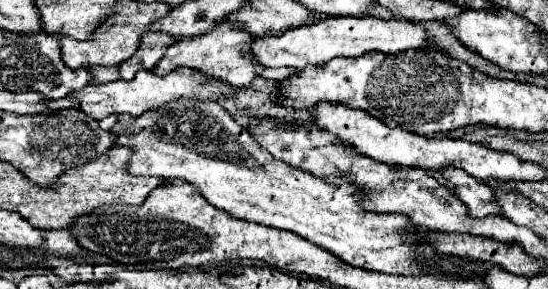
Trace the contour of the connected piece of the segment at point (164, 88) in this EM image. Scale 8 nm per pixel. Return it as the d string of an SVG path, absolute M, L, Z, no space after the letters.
M176 69L166 77L158 77L152 71L140 71L132 81L112 81L112 83L102 83L102 85L94 85L90 83L90 87L84 87L72 95L66 95L66 99L70 101L70 107L84 111L86 115L94 117L94 119L104 119L108 115L120 115L120 113L128 113L128 115L140 115L152 107L162 107L164 101L172 101L172 99L180 99L180 97L198 97L198 99L218 99L222 97L230 97L234 93L232 87L228 87L228 83L220 83L214 79L206 79L200 73L192 71L192 69Z

